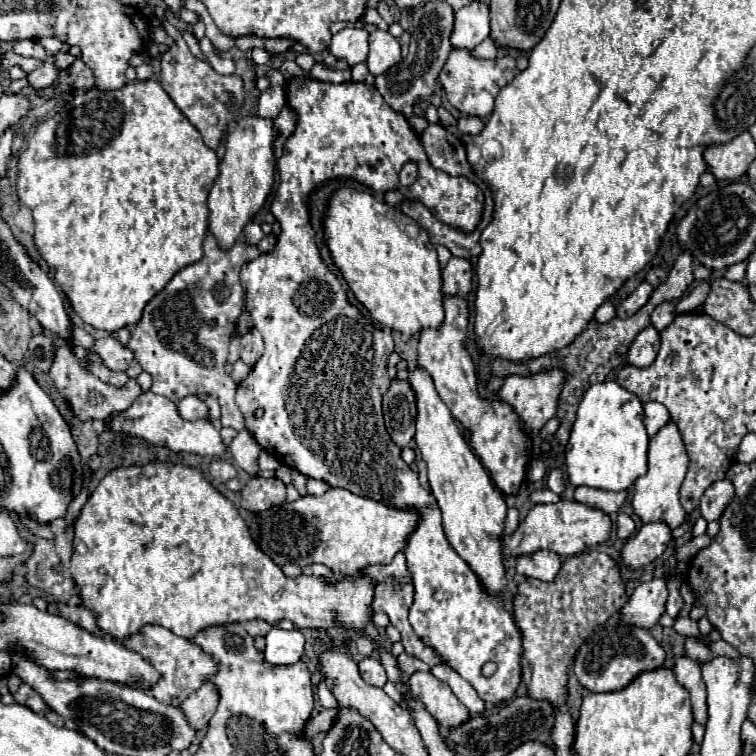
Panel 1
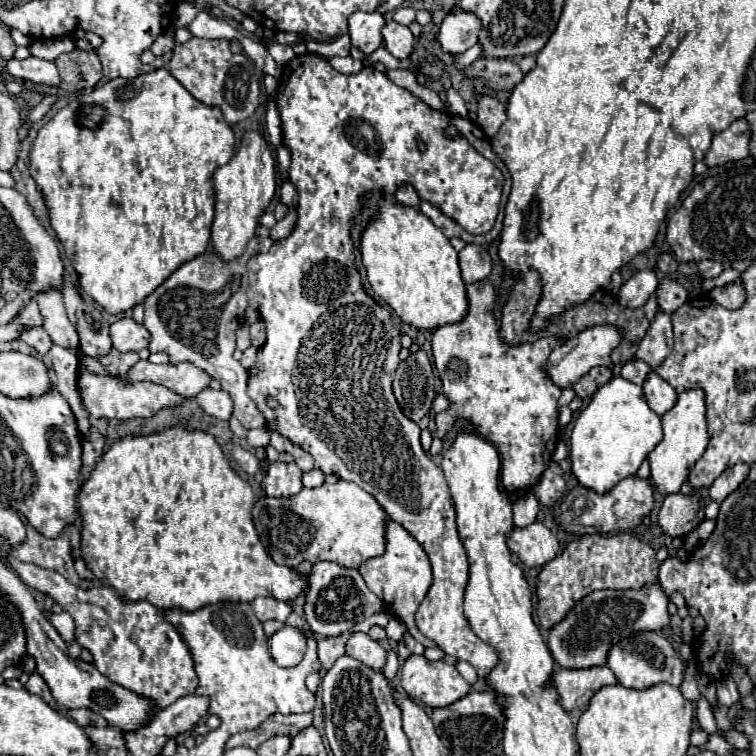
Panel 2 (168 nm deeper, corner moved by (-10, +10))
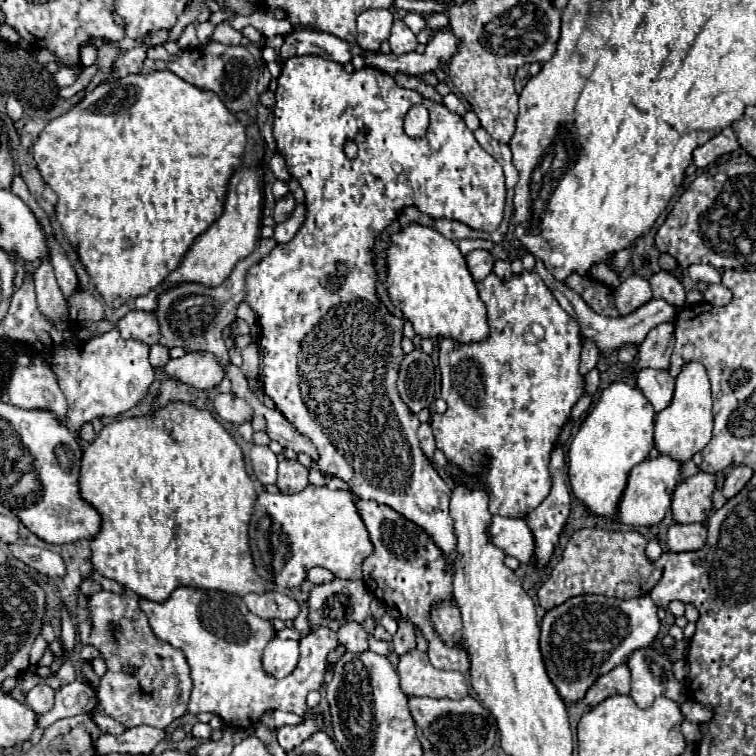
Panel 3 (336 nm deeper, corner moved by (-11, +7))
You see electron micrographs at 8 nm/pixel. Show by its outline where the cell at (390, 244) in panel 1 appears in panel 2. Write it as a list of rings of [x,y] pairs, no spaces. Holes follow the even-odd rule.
[[[382,197],[376,217],[362,231],[360,253],[374,293],[382,297],[404,323],[430,331],[446,323],[458,323],[466,315],[468,301],[460,277],[458,253],[448,237],[420,209]]]

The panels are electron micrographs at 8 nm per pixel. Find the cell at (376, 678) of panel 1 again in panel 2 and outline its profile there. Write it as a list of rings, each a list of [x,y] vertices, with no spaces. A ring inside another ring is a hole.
[[[354,633],[346,643],[346,655],[370,665],[370,669],[378,669],[378,673],[384,669],[386,653],[388,651],[378,641],[372,641],[366,633]]]

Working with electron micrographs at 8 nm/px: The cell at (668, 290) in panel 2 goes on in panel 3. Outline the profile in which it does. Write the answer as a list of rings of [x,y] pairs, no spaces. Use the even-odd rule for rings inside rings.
[[[661,270],[657,274],[653,274],[649,278],[651,290],[653,290],[653,298],[663,298],[673,306],[683,306],[685,304],[685,290],[681,286],[681,282],[671,276],[669,272]]]

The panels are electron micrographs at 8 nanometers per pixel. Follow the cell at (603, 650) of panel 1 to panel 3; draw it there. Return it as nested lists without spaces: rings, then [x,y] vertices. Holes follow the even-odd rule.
[[[653,648],[635,650],[629,656],[627,664],[631,668],[631,698],[635,700],[635,704],[639,708],[649,708],[657,696],[667,696],[667,698],[671,698],[678,704],[682,704],[687,700],[684,686],[673,677],[673,670],[671,670],[673,662],[669,658],[665,658],[663,654],[655,652]]]

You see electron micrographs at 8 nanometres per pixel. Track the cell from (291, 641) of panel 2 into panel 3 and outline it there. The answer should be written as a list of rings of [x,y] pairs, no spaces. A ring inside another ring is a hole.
[[[273,638],[263,650],[263,670],[273,678],[285,678],[297,668],[299,642]]]

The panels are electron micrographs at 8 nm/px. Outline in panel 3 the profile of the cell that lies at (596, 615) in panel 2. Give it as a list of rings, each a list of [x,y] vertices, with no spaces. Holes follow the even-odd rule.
[[[573,596],[567,602],[551,608],[545,612],[541,620],[541,654],[547,668],[549,678],[553,678],[553,684],[563,696],[565,704],[577,704],[583,698],[583,692],[603,674],[613,670],[615,666],[623,664],[631,652],[639,648],[647,648],[659,632],[659,618],[657,618],[657,606],[649,596],[639,596],[633,600],[617,600],[607,596]]]

